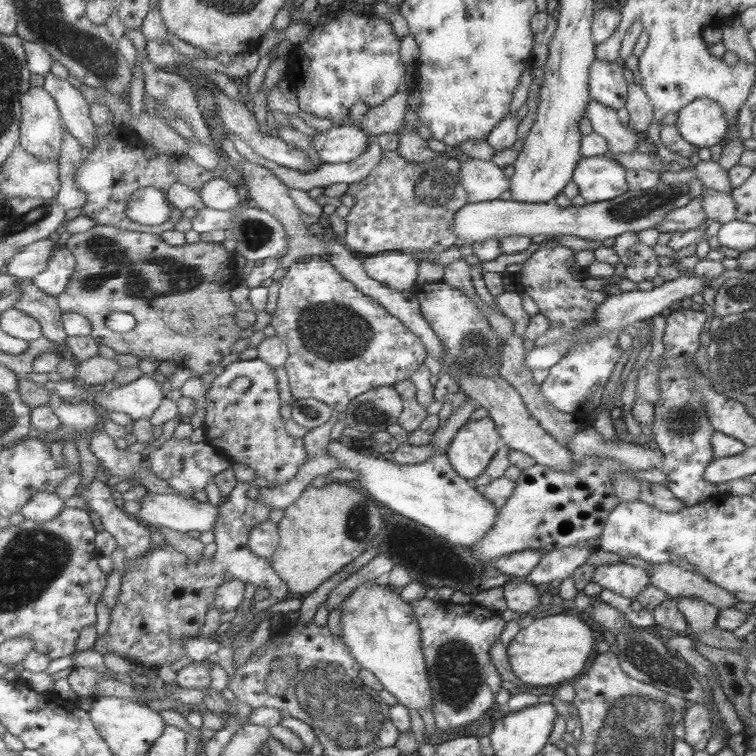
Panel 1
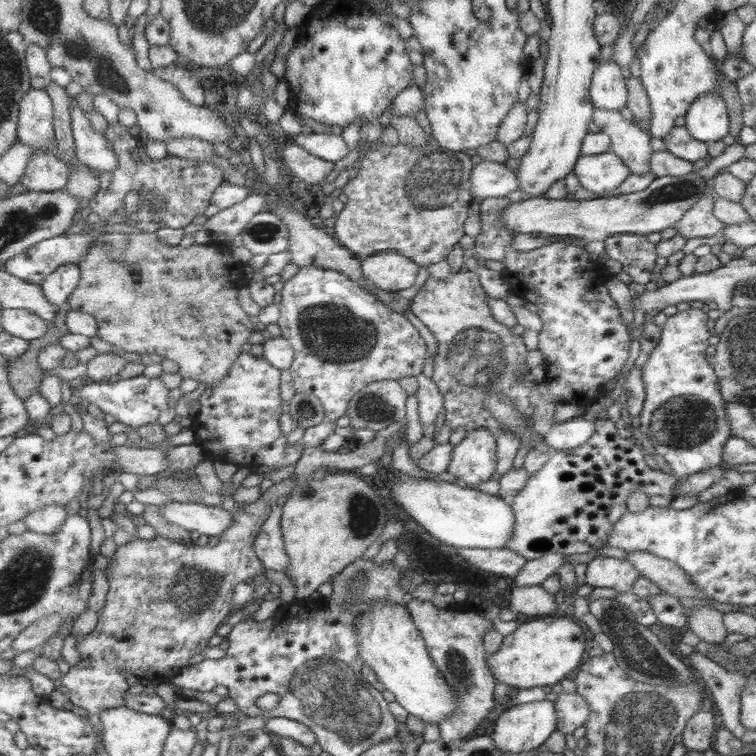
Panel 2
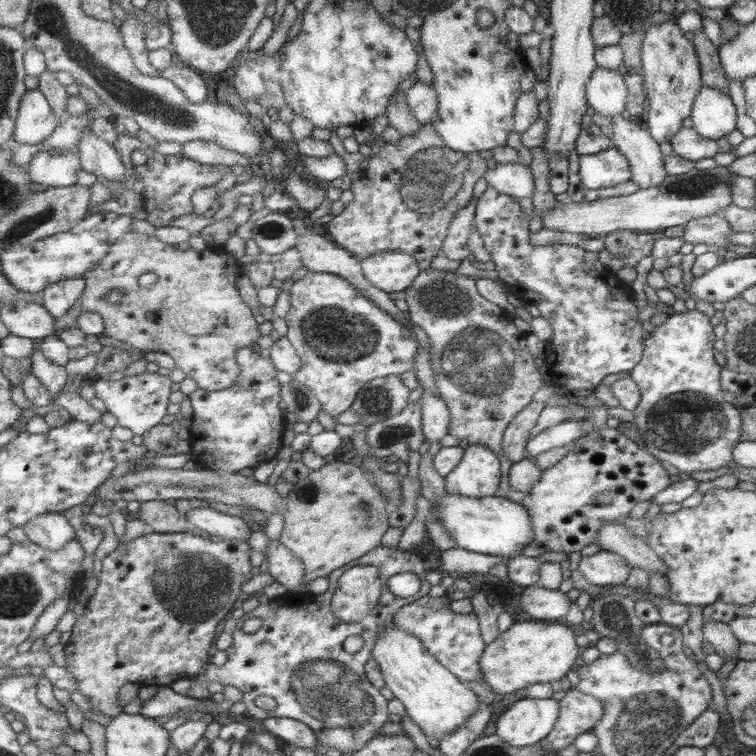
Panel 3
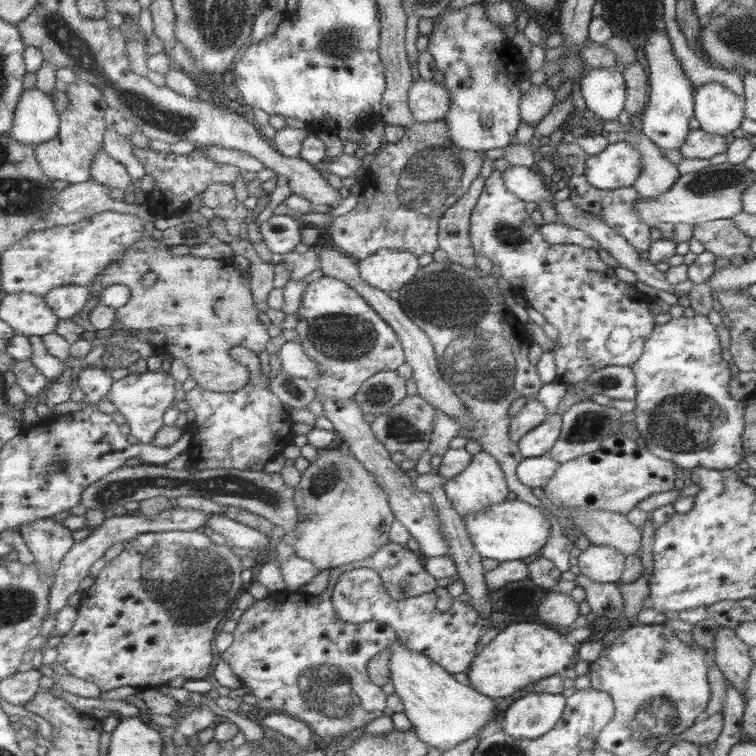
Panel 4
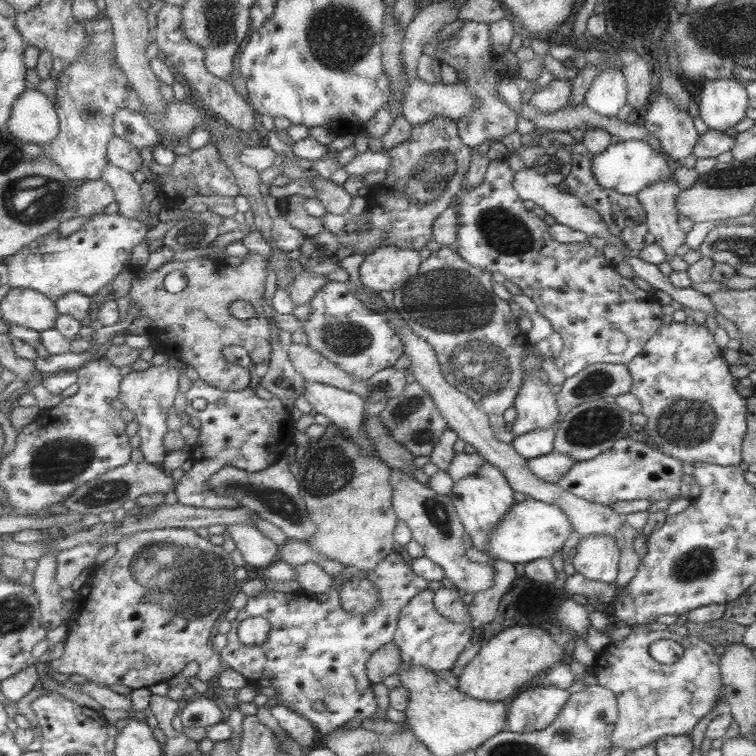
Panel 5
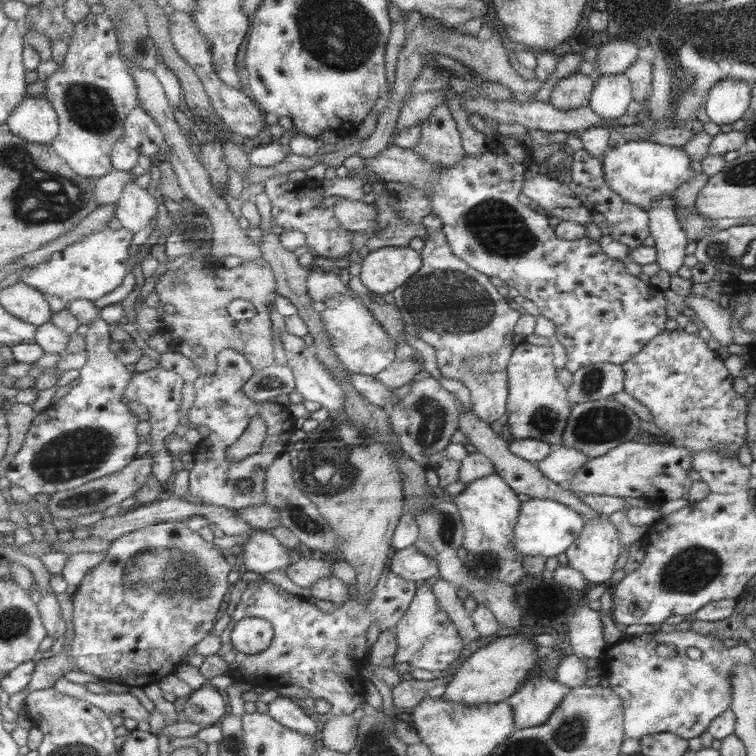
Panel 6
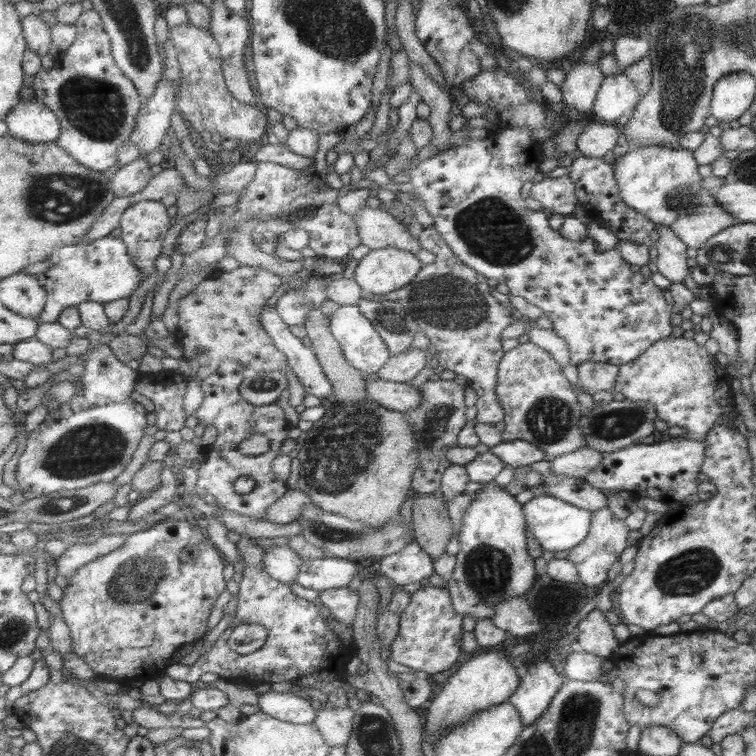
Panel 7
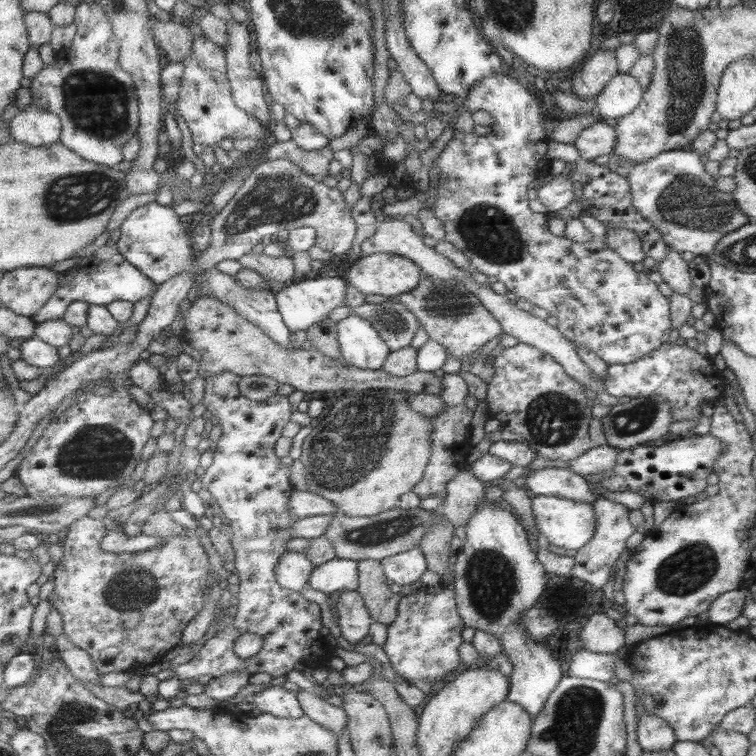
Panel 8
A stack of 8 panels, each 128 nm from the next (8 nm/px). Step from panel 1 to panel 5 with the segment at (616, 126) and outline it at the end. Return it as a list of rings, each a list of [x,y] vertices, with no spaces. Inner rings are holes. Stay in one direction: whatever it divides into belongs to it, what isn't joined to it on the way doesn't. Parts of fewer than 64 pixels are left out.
[[[672,178],[668,180],[657,180],[648,186],[645,186],[644,190],[641,190],[636,196],[637,201],[643,207],[645,211],[645,224],[647,225],[649,234],[654,236],[654,243],[659,245],[665,251],[667,260],[675,255],[675,248],[681,246],[685,241],[685,233],[677,226],[677,212],[675,212],[675,200],[677,194],[680,192],[677,188],[677,184]]]

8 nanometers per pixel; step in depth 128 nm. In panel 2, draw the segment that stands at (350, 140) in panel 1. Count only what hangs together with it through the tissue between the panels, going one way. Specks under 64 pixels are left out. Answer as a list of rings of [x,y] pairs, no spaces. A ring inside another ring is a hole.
[[[299,133],[294,137],[294,141],[314,155],[319,155],[321,158],[333,162],[343,160],[351,152],[351,147],[342,134]]]

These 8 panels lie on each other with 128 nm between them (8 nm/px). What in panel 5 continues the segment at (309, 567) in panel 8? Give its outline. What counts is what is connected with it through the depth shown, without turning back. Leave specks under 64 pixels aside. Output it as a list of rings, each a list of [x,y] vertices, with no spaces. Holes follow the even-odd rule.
[[[247,524],[226,526],[226,530],[244,561],[251,567],[267,569],[280,557],[280,547],[259,528]]]

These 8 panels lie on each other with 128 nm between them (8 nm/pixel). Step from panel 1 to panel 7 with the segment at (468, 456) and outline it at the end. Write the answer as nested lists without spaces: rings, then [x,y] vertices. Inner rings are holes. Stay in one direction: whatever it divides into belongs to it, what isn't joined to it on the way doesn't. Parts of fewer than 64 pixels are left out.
[[[489,481],[473,495],[471,503],[463,512],[457,540],[460,548],[456,555],[453,573],[446,582],[446,589],[457,613],[475,616],[477,619],[493,618],[491,609],[497,602],[524,597],[529,591],[537,574],[535,574],[533,559],[527,553],[523,505],[515,501],[515,497],[508,494],[503,487],[494,481]]]

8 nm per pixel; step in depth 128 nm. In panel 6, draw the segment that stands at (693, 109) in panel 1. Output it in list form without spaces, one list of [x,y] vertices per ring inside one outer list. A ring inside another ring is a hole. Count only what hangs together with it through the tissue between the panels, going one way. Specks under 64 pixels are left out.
[[[719,80],[708,91],[704,102],[705,113],[715,125],[732,125],[747,111],[750,104],[751,84],[743,80]]]

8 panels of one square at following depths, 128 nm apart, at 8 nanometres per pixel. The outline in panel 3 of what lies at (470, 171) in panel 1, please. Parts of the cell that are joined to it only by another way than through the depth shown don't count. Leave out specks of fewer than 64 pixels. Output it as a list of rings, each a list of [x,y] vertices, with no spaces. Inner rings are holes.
[[[505,163],[486,169],[483,179],[487,187],[500,194],[521,199],[531,197],[533,193],[533,180],[529,166],[520,163]]]

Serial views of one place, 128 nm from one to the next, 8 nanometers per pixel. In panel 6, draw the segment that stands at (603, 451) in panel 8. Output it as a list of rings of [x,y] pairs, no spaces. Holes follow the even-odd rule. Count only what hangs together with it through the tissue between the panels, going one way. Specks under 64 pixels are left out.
[[[562,444],[550,445],[549,454],[543,460],[535,462],[535,465],[545,478],[565,486],[587,459],[588,456],[577,452],[575,448],[565,448]]]

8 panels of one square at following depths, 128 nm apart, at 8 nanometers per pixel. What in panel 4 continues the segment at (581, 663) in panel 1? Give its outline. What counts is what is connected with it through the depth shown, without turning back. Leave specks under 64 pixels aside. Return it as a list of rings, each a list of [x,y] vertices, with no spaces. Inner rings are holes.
[[[515,622],[499,630],[487,645],[479,647],[468,672],[471,688],[489,698],[505,698],[531,682],[563,674],[574,658],[573,642],[552,628],[543,628],[531,622]]]

